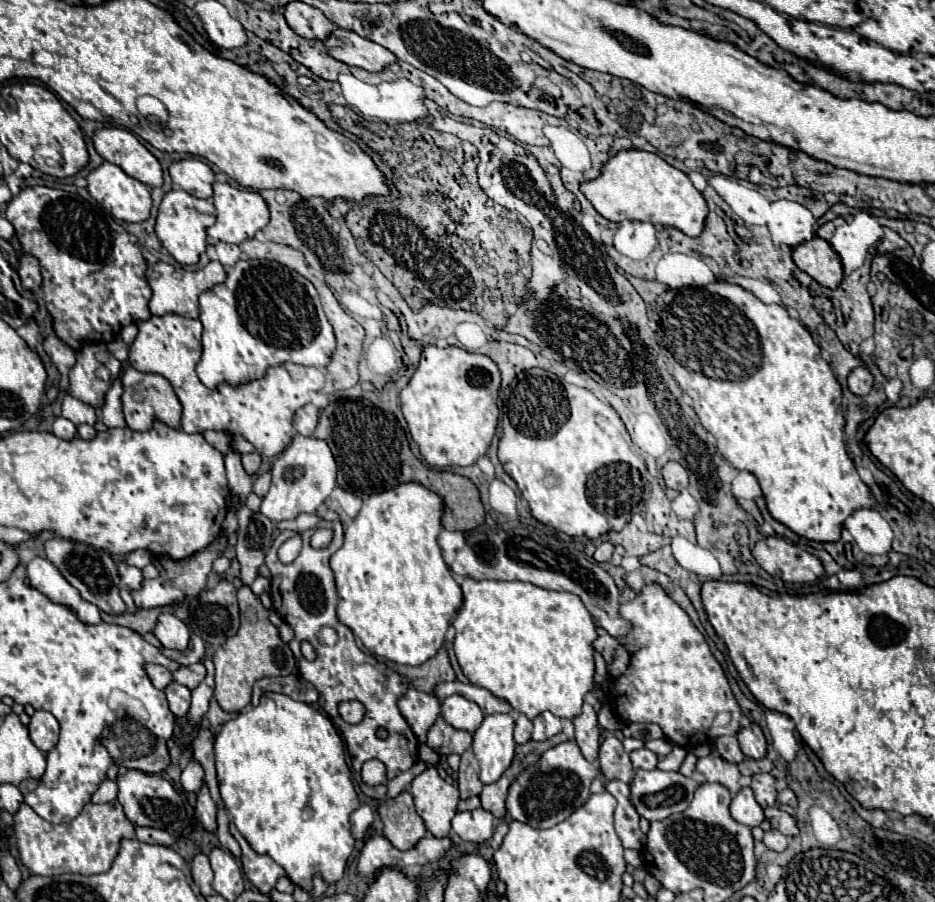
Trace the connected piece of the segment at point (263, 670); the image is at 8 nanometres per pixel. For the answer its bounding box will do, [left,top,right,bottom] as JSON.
[213,586,295,712]

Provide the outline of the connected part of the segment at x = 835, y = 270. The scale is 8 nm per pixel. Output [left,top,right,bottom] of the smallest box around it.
[793,236,843,288]

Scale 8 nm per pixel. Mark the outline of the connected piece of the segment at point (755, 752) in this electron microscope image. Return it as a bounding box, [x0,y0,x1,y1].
[737,722,767,760]

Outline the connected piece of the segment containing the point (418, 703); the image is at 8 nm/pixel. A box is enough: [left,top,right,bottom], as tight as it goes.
[399,688,441,742]

